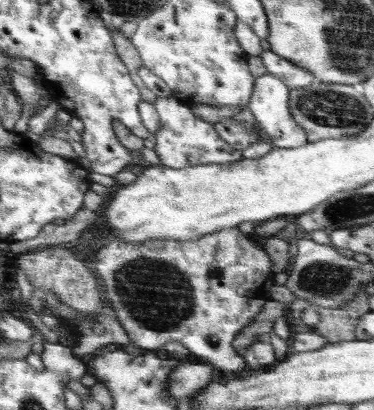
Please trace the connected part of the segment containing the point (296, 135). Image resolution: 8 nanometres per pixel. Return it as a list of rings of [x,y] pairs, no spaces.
[[[269,73],[257,77],[247,108],[253,113],[263,138],[271,142],[274,148],[295,148],[308,143],[305,130],[290,115],[288,102],[289,88],[281,79]]]

